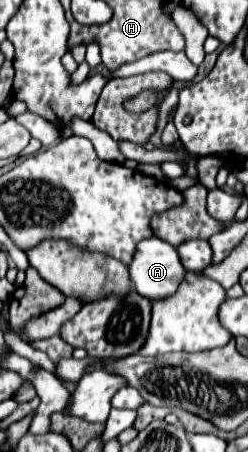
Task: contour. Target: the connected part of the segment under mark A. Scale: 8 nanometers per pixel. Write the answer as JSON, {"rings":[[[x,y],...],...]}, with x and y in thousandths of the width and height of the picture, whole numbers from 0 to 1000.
{"rings":[[[641,524],[560,533],[512,595],[536,639],[609,666],[698,653],[746,613],[714,551]]]}

